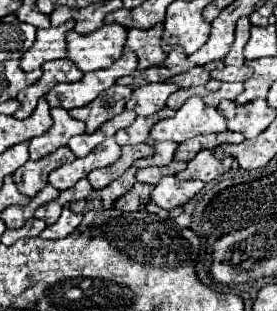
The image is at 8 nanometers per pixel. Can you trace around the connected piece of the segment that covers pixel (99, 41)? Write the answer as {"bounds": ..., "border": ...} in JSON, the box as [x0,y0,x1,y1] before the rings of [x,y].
{"bounds":[67,25,127,71],"border":[[[103,25],[93,33],[67,33],[67,57],[83,71],[109,67],[123,55],[127,29],[123,25]]]}

